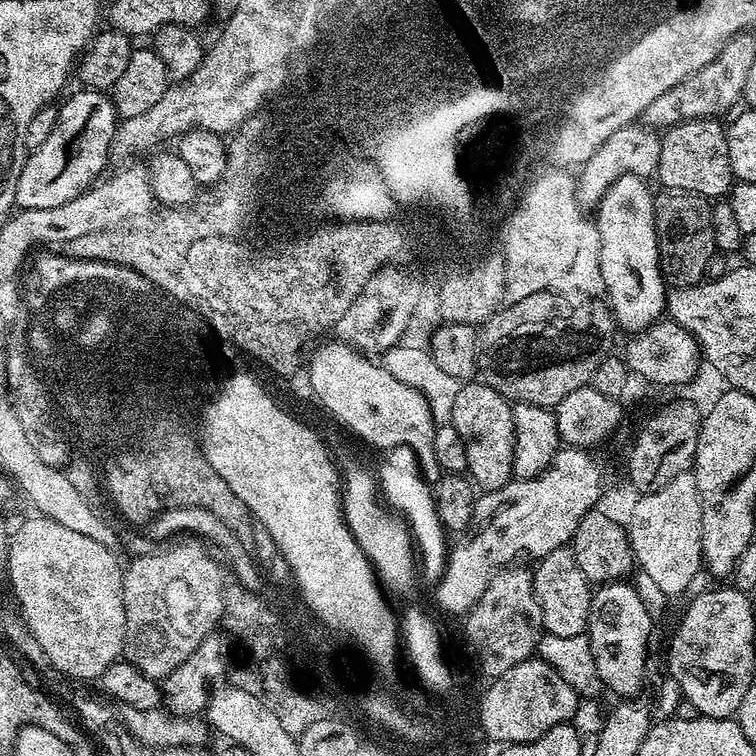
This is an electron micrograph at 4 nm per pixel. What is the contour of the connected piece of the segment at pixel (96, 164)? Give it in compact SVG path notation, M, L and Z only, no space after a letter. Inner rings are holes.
M79 90L64 105L59 105L54 122L54 130L50 130L50 138L42 142L40 148L33 148L22 166L22 174L18 174L18 190L16 191L16 208L23 210L50 210L54 206L68 204L74 198L84 195L86 189L101 179L104 167L108 164L108 155L114 152L116 125L118 117L116 105L103 91Z

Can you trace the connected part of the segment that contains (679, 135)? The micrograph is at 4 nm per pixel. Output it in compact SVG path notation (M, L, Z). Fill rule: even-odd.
M719 119L683 121L663 133L655 175L660 176L665 189L693 192L705 198L727 197L734 177L730 170L730 154L726 150L726 128L720 123Z

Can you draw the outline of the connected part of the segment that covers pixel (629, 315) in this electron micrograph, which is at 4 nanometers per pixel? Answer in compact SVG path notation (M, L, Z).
M628 172L615 180L600 199L594 212L596 229L600 235L600 269L606 289L606 303L612 309L613 317L621 329L635 334L661 319L666 312L666 285L660 272L656 223L654 222L653 189L648 189L649 181L642 176Z

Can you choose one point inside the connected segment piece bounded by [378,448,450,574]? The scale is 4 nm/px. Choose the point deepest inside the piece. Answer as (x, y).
(408, 491)

